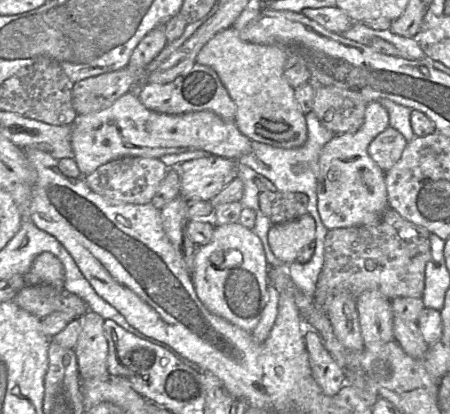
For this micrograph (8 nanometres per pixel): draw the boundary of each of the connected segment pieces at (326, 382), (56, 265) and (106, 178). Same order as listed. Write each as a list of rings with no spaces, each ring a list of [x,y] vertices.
[[[306,328],[305,343],[315,382],[323,394],[329,397],[336,396],[346,382],[344,371],[324,347],[316,331]]]
[[[42,252],[33,260],[30,271],[24,275],[26,285],[47,284],[64,288],[65,271],[61,261],[50,252]]]
[[[122,157],[107,162],[83,177],[91,190],[114,204],[148,204],[155,196],[168,167],[159,158]]]

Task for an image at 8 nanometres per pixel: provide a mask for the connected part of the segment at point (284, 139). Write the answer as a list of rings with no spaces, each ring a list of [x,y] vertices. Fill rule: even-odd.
[[[230,26],[215,34],[198,52],[196,62],[216,71],[236,104],[235,123],[252,141],[276,148],[291,149],[307,140],[305,115],[295,99],[294,90],[284,77],[288,55],[273,46],[243,41]]]

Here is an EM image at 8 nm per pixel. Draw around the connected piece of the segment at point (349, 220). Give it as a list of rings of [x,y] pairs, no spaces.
[[[376,100],[367,105],[364,122],[356,132],[335,135],[322,148],[317,164],[317,208],[328,230],[374,224],[390,207],[386,173],[368,154],[371,141],[388,126],[388,111]]]

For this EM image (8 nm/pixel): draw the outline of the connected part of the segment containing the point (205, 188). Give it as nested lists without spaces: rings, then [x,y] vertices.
[[[215,155],[186,161],[177,168],[180,172],[180,195],[186,200],[198,199],[210,201],[218,195],[238,175],[238,161]]]

